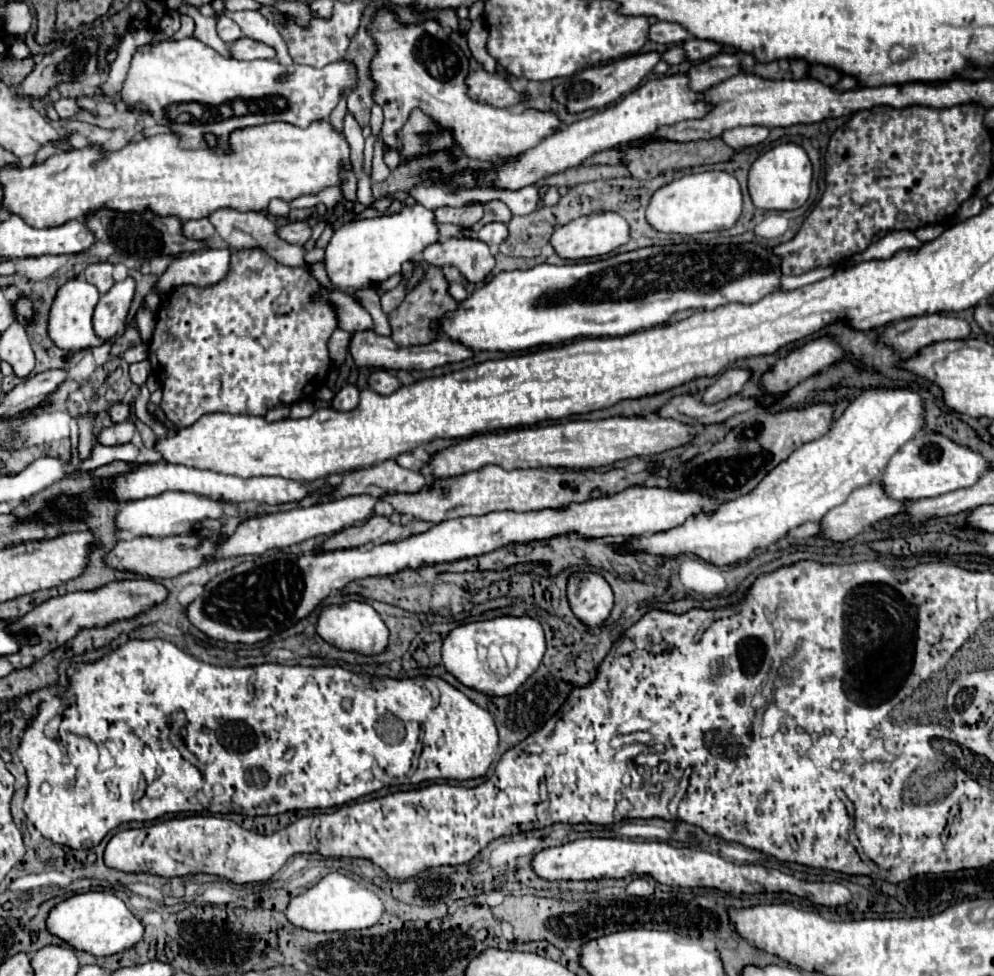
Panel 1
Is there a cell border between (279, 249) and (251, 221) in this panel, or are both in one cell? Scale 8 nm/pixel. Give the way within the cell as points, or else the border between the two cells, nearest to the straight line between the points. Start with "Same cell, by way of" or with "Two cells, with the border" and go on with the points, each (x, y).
Same cell, by way of (262, 239)

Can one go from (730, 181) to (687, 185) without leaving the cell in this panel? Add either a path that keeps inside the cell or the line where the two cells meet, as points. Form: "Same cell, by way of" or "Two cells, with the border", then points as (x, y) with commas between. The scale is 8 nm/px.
Same cell, by way of (709, 185)

